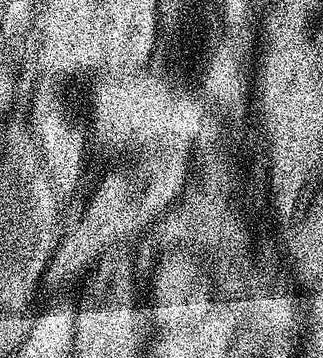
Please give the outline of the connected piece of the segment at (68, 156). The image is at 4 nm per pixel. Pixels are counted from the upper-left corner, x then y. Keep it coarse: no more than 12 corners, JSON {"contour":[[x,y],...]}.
{"contour":[[57,91],[32,96],[29,129],[56,191],[83,178],[88,139]]}

